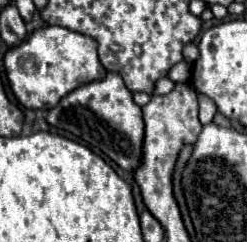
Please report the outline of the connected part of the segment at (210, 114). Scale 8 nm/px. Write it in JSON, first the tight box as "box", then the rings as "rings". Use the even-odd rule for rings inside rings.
{"box":[198,93,217,125],"rings":[[[198,93],[199,101],[199,120],[202,125],[206,125],[212,122],[215,114],[217,113],[217,107],[211,99],[207,96]]]}

